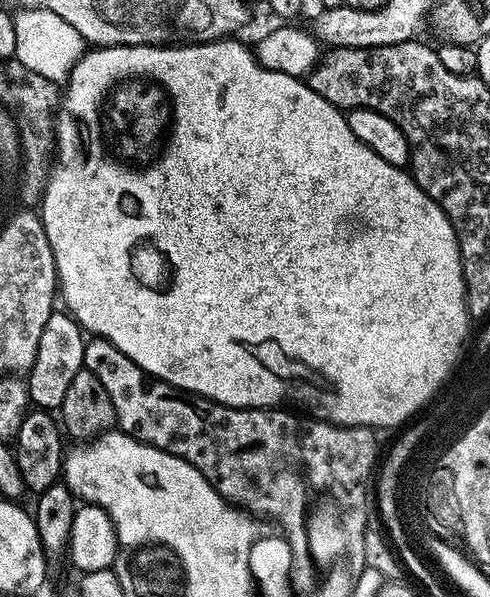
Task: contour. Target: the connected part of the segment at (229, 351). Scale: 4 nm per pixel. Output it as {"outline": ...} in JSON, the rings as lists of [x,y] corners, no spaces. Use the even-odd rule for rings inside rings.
{"outline":[[[236,38],[203,42],[119,44],[113,48],[96,46],[85,51],[68,75],[58,111],[54,116],[54,160],[55,156],[56,165],[51,165],[48,178],[44,182],[44,195],[38,205],[38,215],[44,223],[46,238],[54,254],[59,299],[62,304],[64,300],[63,307],[75,318],[85,333],[110,341],[115,348],[122,350],[122,354],[126,354],[126,358],[130,358],[138,368],[147,372],[153,381],[179,388],[182,392],[191,392],[193,396],[204,396],[207,400],[231,408],[291,406],[293,409],[303,410],[309,417],[326,420],[330,424],[342,424],[346,428],[391,429],[394,421],[400,420],[401,414],[406,414],[415,402],[438,384],[441,374],[448,370],[448,364],[455,361],[458,344],[469,339],[468,299],[464,289],[464,267],[460,261],[460,247],[456,241],[456,225],[451,224],[441,208],[417,186],[416,181],[405,169],[390,166],[390,162],[382,162],[382,158],[378,158],[378,154],[374,154],[370,146],[366,146],[354,136],[354,130],[350,130],[348,125],[348,117],[341,109],[319,96],[301,77],[262,67],[255,51]]]}

